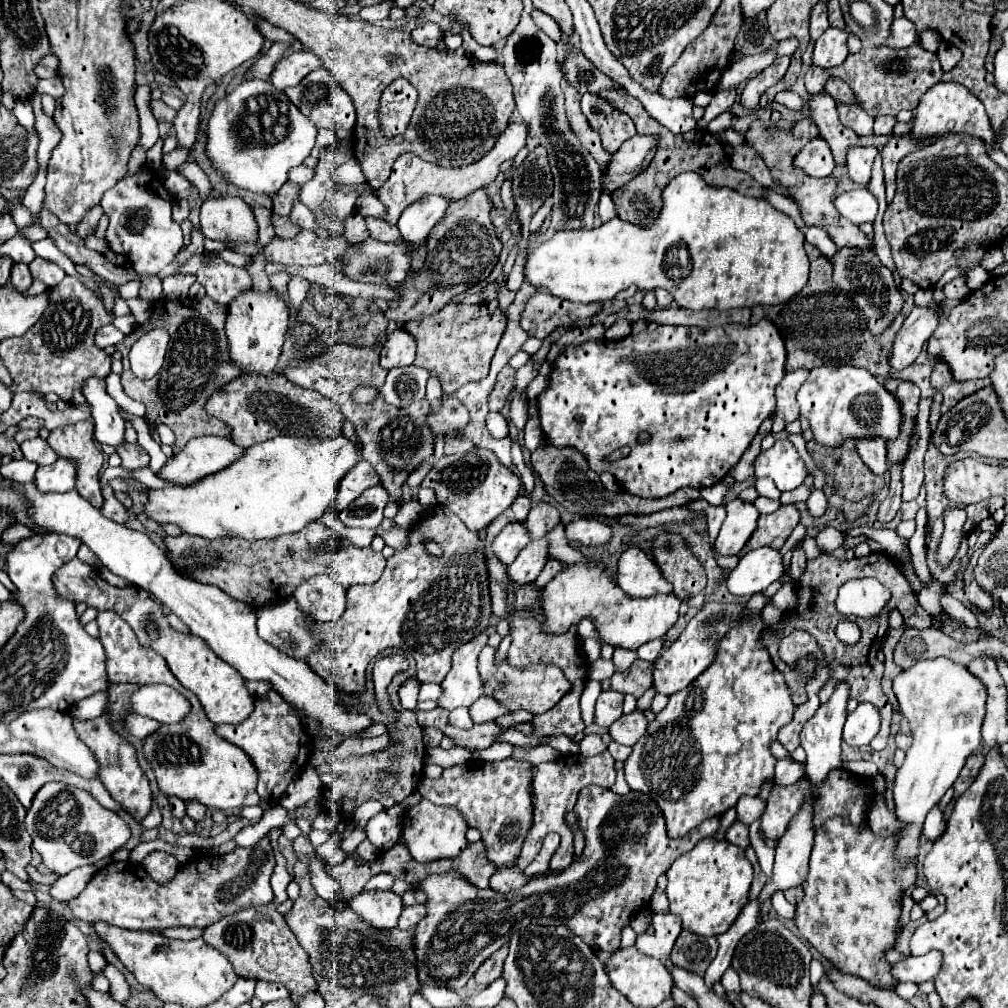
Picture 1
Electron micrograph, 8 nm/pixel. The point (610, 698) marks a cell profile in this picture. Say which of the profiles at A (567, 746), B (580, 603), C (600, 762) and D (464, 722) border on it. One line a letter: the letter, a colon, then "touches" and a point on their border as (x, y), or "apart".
A: apart
B: apart
C: apart
D: apart

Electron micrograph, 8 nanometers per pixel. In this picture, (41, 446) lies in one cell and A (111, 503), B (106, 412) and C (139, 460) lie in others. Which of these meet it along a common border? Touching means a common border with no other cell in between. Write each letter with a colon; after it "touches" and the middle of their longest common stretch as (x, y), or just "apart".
A: apart
B: apart
C: apart

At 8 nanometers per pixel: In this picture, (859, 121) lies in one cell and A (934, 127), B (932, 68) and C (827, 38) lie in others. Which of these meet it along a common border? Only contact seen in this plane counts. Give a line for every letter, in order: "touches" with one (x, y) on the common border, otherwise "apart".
A: apart
B: touches (865, 110)
C: apart

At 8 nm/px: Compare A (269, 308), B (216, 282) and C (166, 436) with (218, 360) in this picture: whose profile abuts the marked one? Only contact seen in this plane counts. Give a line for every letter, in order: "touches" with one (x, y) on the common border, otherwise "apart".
A: touches (228, 343)
B: touches (216, 301)
C: touches (166, 426)

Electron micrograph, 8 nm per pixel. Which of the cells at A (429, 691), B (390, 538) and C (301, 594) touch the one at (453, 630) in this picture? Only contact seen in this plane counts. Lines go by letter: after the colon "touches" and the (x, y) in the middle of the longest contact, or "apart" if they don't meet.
A: touches (431, 682)
B: touches (406, 543)
C: touches (342, 613)

